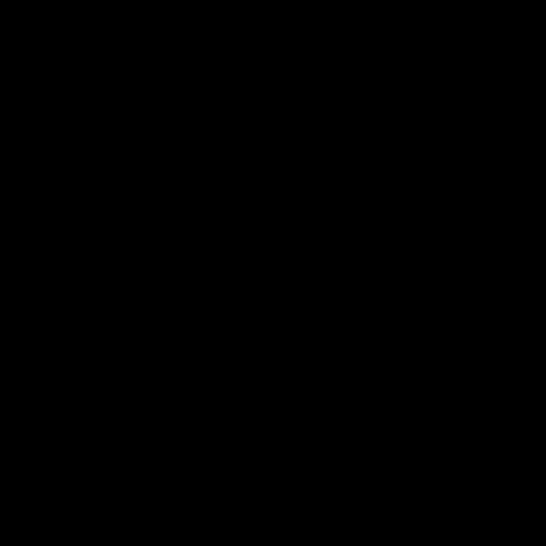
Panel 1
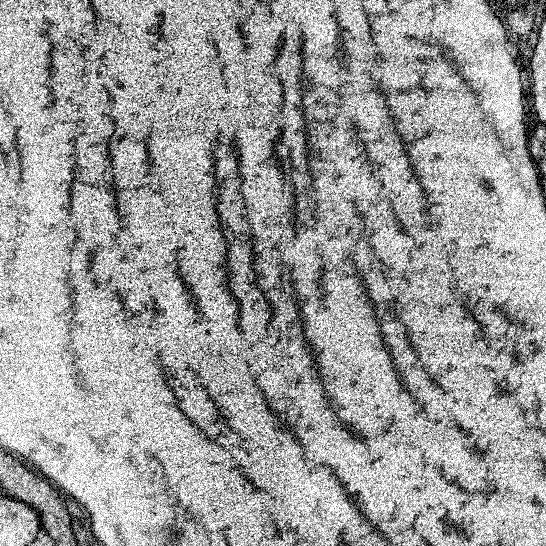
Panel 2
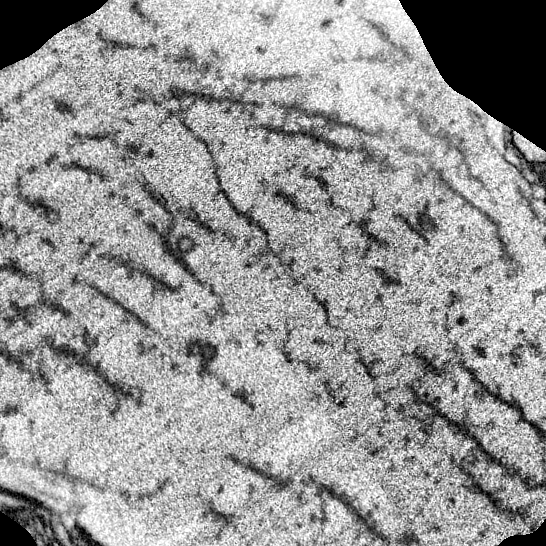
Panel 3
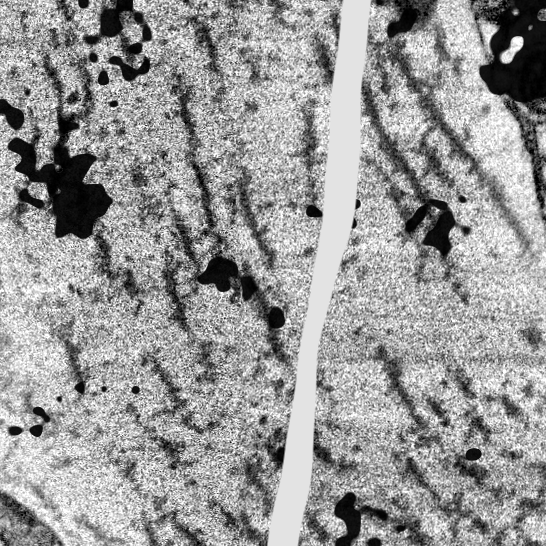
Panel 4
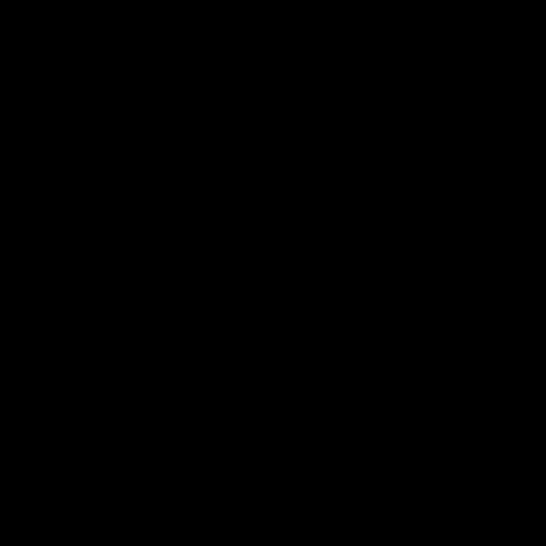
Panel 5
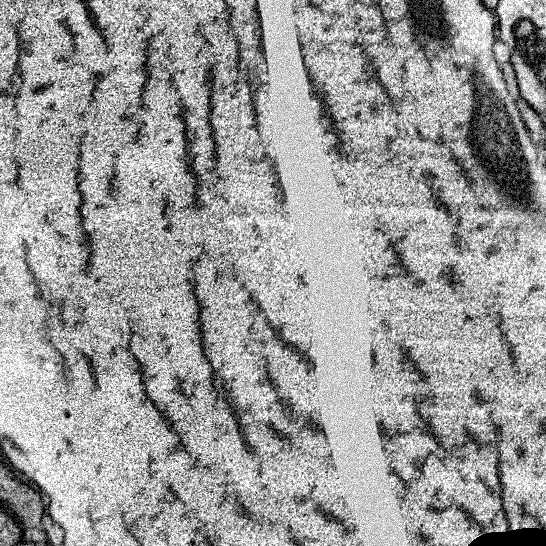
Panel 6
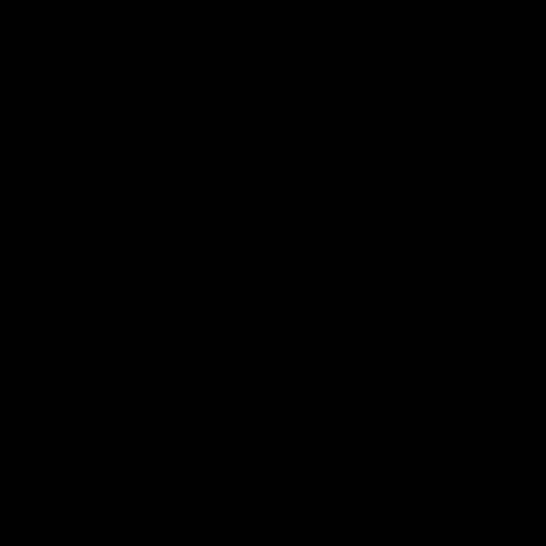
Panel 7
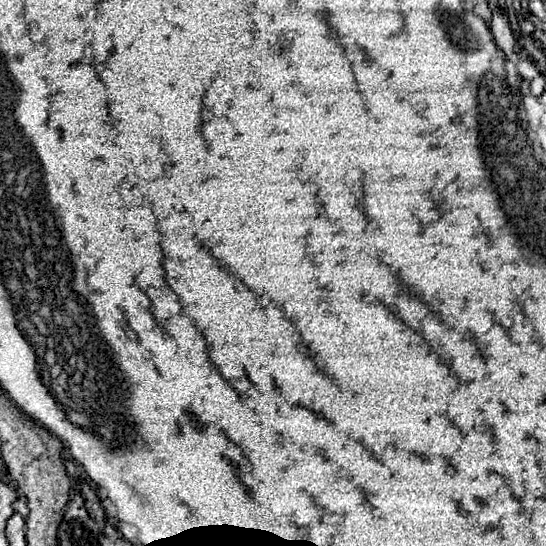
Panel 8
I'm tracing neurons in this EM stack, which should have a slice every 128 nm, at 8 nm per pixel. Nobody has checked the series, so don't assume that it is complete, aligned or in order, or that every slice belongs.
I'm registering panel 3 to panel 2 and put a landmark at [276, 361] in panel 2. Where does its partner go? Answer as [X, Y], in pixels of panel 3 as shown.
[199, 233]

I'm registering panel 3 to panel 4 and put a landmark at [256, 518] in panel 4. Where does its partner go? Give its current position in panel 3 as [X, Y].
[77, 115]

